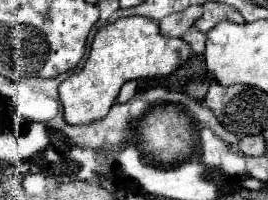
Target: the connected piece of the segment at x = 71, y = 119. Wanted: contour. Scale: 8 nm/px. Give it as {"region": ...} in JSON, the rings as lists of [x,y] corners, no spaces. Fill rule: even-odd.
{"region":[[[119,18],[117,22],[99,28],[85,66],[65,78],[59,86],[59,100],[63,104],[65,122],[71,126],[85,126],[105,118],[125,82],[141,78],[165,78],[187,58],[189,46],[181,38],[163,36],[159,32],[159,24],[149,18]]]}

